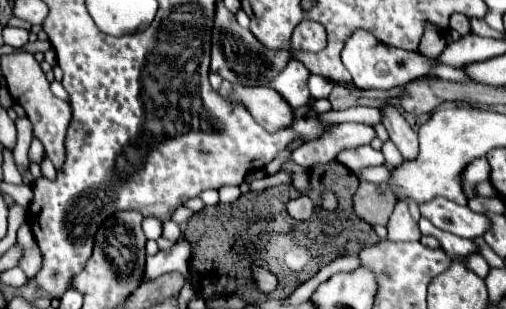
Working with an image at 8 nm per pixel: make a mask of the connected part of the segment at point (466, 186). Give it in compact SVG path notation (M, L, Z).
M485 158L481 160L475 160L473 164L469 164L463 172L463 190L467 194L467 198L473 198L473 188L477 182L481 180L487 180L489 178L489 162Z

